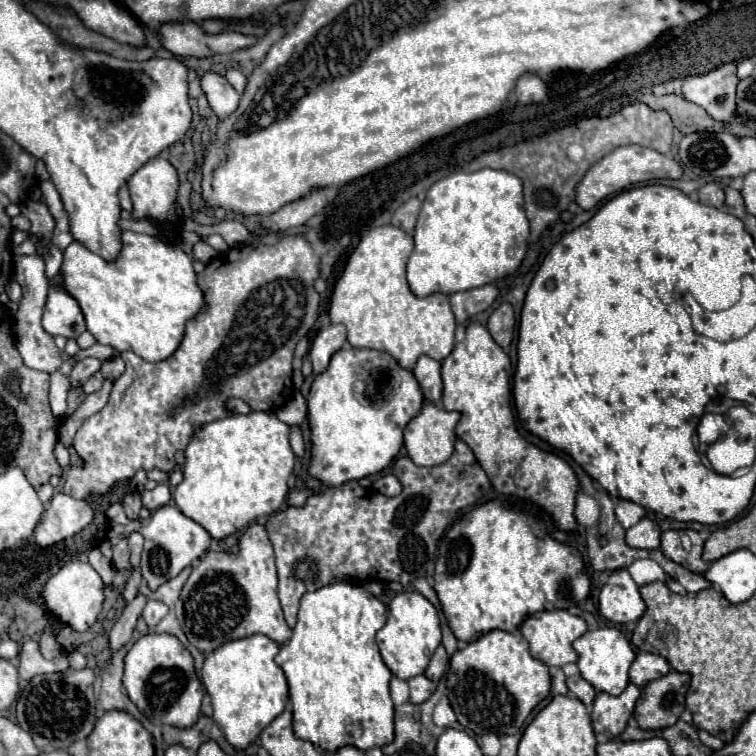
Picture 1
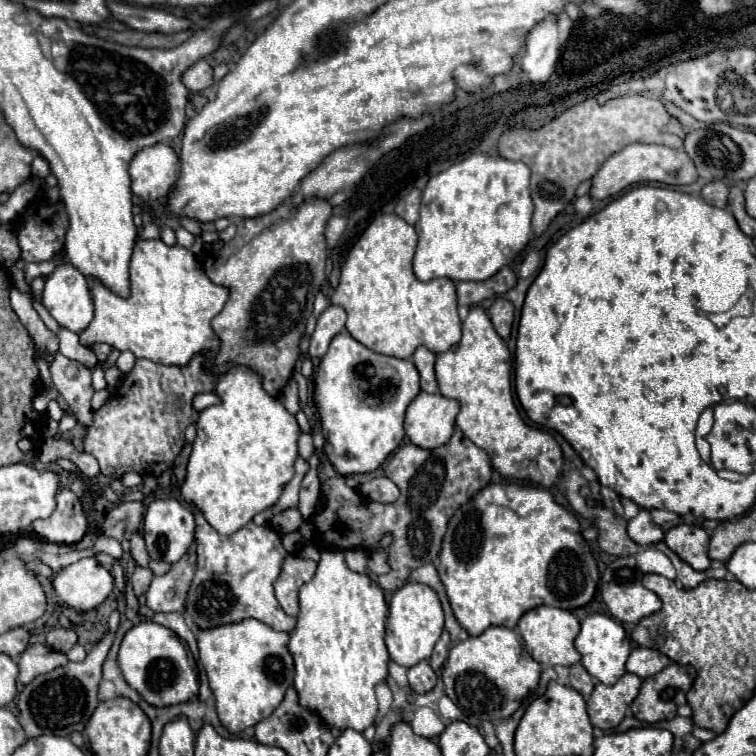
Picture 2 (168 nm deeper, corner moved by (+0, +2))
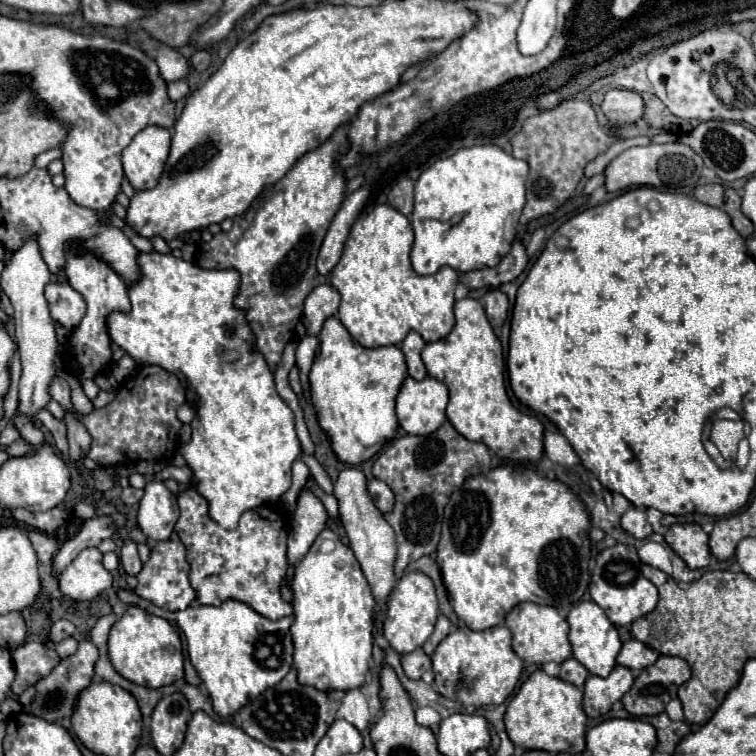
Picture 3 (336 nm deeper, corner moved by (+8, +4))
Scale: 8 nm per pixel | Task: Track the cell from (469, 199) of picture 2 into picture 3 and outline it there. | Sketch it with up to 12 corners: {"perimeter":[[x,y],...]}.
{"perimeter":[[459,149],[415,183],[411,265],[495,267],[525,161]]}

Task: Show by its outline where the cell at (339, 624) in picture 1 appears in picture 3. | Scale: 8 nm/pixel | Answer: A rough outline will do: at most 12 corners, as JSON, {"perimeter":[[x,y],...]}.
{"perimeter":[[323,529],[297,565],[299,683],[359,689],[375,597]]}

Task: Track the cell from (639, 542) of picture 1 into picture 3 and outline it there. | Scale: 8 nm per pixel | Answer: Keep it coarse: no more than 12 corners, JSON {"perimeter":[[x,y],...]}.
{"perimeter":[[633,505],[621,515],[621,527],[635,539],[653,533],[645,511]]}

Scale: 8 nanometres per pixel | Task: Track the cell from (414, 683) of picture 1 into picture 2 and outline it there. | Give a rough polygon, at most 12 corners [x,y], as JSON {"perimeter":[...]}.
{"perimeter":[[429,661],[409,667],[409,687],[427,693],[437,683]]}

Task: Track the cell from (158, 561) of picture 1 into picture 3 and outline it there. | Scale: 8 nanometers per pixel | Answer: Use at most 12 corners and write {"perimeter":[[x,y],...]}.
{"perimeter":[[149,481],[137,511],[153,543],[173,533],[179,507],[161,481]]}

